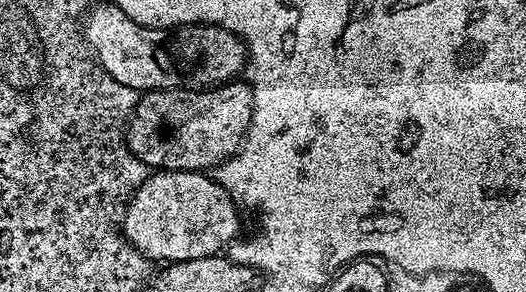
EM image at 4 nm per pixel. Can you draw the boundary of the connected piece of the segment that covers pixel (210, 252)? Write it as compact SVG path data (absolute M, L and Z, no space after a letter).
M164 169L151 172L139 184L124 206L120 228L126 240L151 262L173 263L213 257L233 245L242 229L238 213L239 206L213 176L192 169Z

